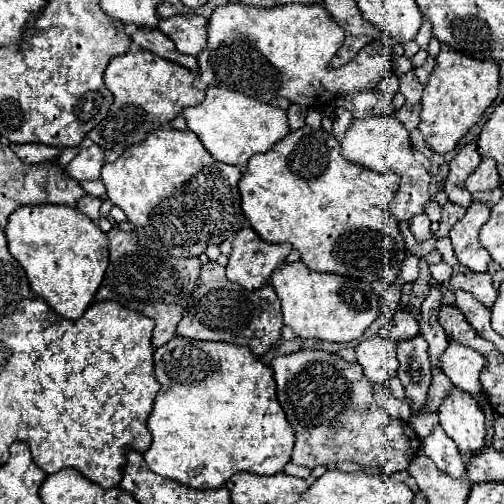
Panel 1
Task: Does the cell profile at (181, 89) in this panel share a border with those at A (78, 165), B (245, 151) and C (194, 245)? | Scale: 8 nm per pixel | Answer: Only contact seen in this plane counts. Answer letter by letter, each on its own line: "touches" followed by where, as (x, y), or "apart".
A: touches (99, 146)
B: touches (194, 104)
C: touches (145, 137)

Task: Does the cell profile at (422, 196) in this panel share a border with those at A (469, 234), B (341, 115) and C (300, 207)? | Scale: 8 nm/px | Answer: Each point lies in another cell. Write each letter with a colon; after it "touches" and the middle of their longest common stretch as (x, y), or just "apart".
A: apart
B: touches (347, 129)
C: touches (376, 171)

